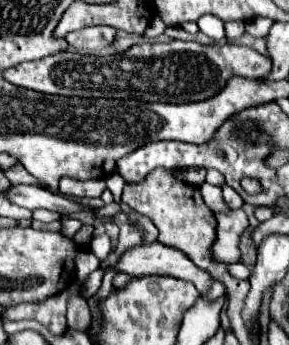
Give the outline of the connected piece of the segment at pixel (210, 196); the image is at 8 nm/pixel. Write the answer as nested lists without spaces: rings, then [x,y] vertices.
[[[203,182],[203,184],[199,186],[199,190],[201,190],[201,194],[203,194],[203,200],[205,200],[205,204],[207,204],[207,206],[209,206],[213,212],[229,212],[229,208],[223,204],[221,188],[217,188],[217,186],[211,186],[211,184]]]

